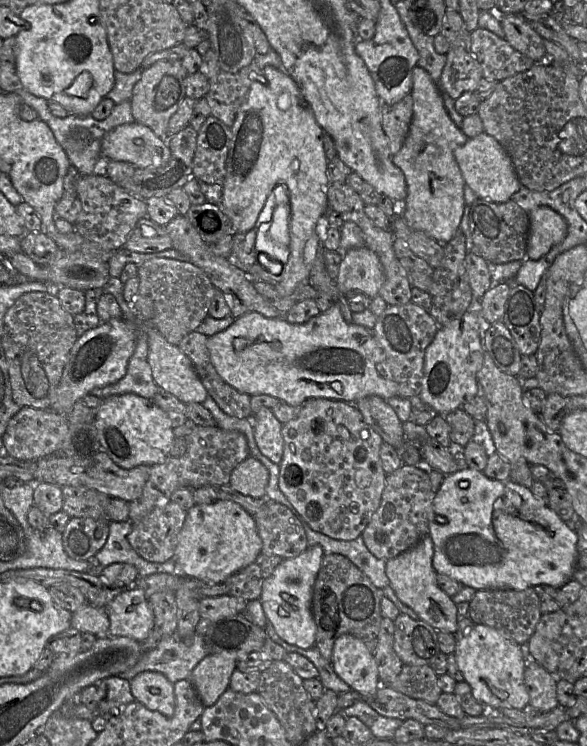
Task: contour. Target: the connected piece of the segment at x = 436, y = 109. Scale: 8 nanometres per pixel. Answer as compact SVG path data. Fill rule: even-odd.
M419 66L413 69L410 95L413 98L410 129L402 148L392 158L393 163L404 173L407 184L402 217L409 227L422 231L444 245L460 230L466 208L466 183L454 157L454 150L469 138L450 118L438 84Z

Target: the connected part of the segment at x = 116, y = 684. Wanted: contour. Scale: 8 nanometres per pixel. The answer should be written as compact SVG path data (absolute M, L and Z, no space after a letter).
M120 676L109 677L92 685L96 685L100 690L98 710L105 718L120 712L129 703L135 701L130 682Z

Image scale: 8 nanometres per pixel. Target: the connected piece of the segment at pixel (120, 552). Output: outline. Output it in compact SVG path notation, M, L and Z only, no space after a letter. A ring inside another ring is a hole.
M110 521L107 540L92 562L100 567L114 563L133 565L137 568L139 577L178 573L175 555L173 559L163 563L149 562L138 555L128 541L131 530L132 524L130 521Z

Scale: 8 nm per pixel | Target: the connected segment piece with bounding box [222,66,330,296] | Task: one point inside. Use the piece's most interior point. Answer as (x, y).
(276, 140)

